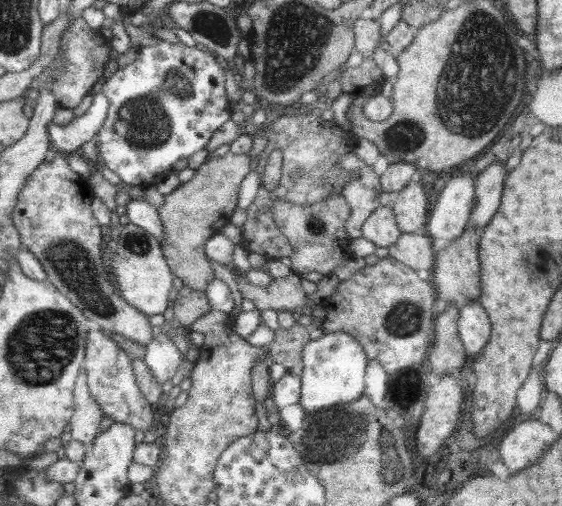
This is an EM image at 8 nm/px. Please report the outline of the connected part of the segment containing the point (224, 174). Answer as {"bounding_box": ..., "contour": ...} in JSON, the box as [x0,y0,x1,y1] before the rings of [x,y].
{"bounding_box":[158,151,250,291],"contour":[[[230,151],[224,156],[209,157],[207,162],[195,171],[191,180],[164,194],[164,205],[158,208],[164,228],[160,245],[170,272],[178,276],[183,284],[204,291],[215,278],[204,246],[208,238],[219,233],[230,222],[237,208],[237,193],[241,182],[250,172],[249,168],[246,156],[232,154]]]}

